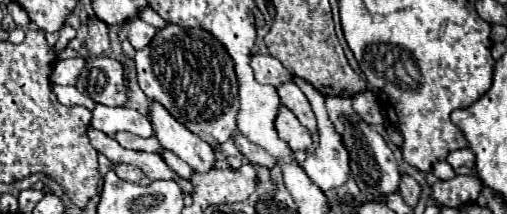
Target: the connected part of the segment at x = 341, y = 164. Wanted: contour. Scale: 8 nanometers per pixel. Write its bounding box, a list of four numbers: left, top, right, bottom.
[292,77,348,191]

